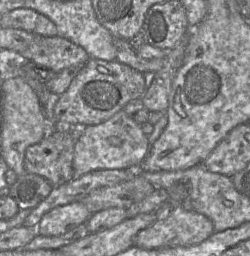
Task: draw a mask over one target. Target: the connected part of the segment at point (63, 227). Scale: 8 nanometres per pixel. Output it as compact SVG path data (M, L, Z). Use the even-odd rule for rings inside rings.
M74 202L56 207L46 213L40 220L36 234L45 237L61 236L86 223L92 213L81 202Z

